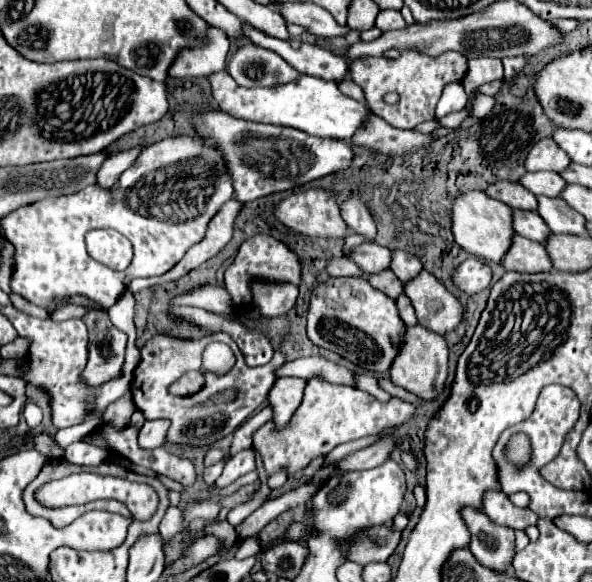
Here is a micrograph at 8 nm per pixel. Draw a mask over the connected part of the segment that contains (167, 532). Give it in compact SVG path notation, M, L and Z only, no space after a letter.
M169 506L169 510L165 512L161 524L159 524L159 534L167 540L171 536L175 536L175 532L179 532L181 526L181 510L177 506Z

